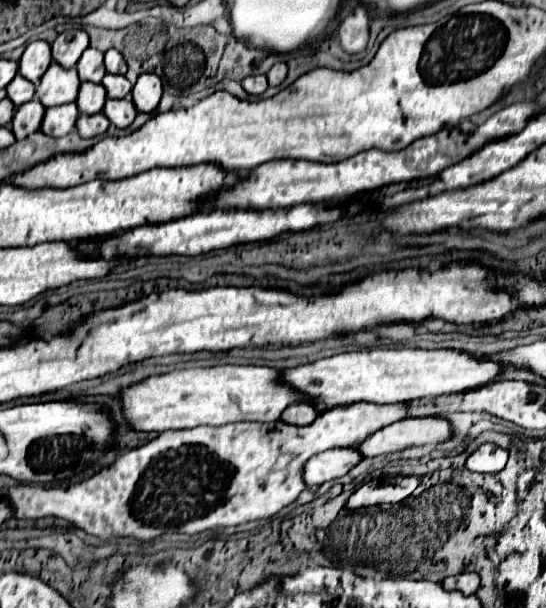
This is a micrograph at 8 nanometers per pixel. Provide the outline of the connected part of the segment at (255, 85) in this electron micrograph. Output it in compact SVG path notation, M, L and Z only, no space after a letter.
M254 75L254 77L246 77L242 81L242 87L246 93L252 93L252 95L260 95L266 91L268 83L266 83L266 75Z

